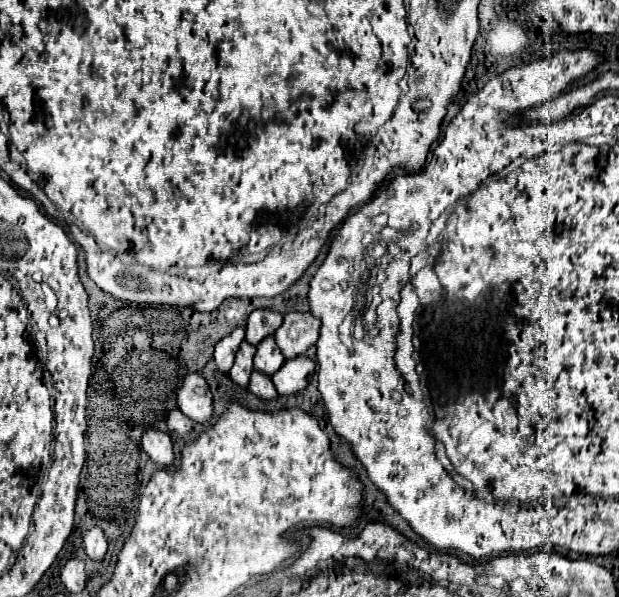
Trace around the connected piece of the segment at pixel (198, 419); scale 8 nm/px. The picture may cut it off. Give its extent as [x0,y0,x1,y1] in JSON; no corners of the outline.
[178,373,212,423]

